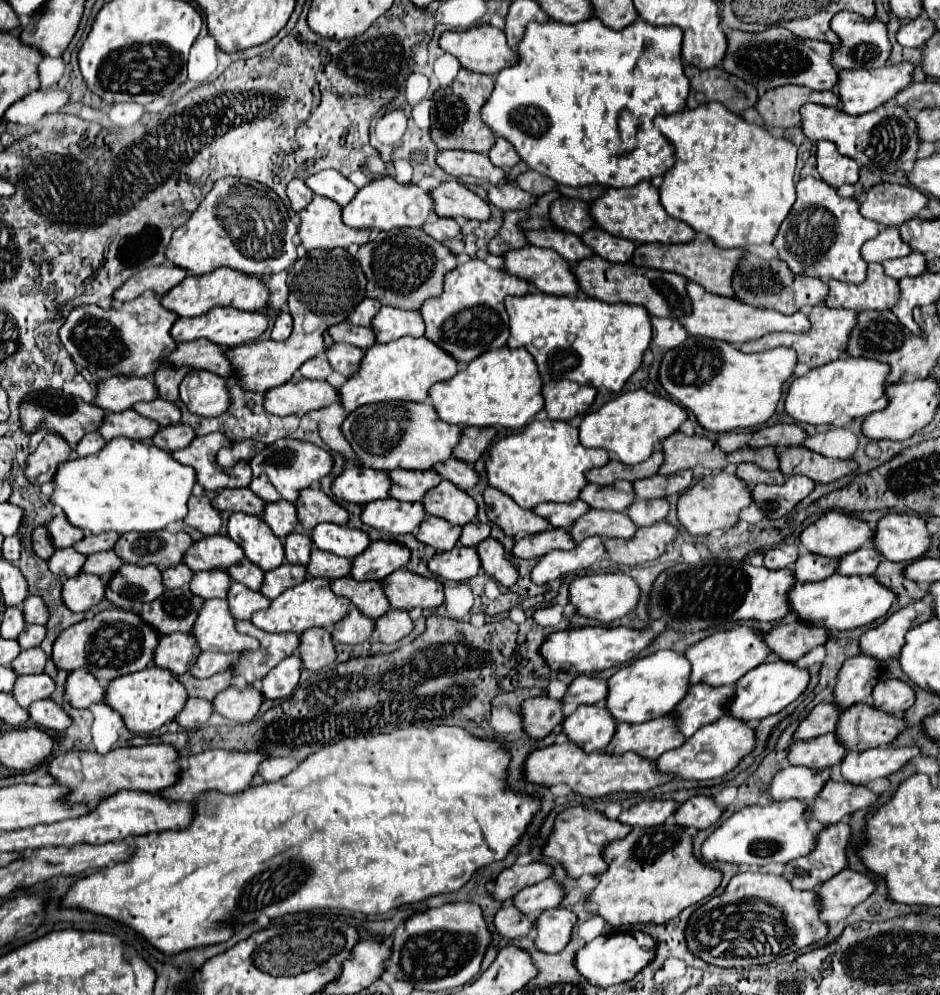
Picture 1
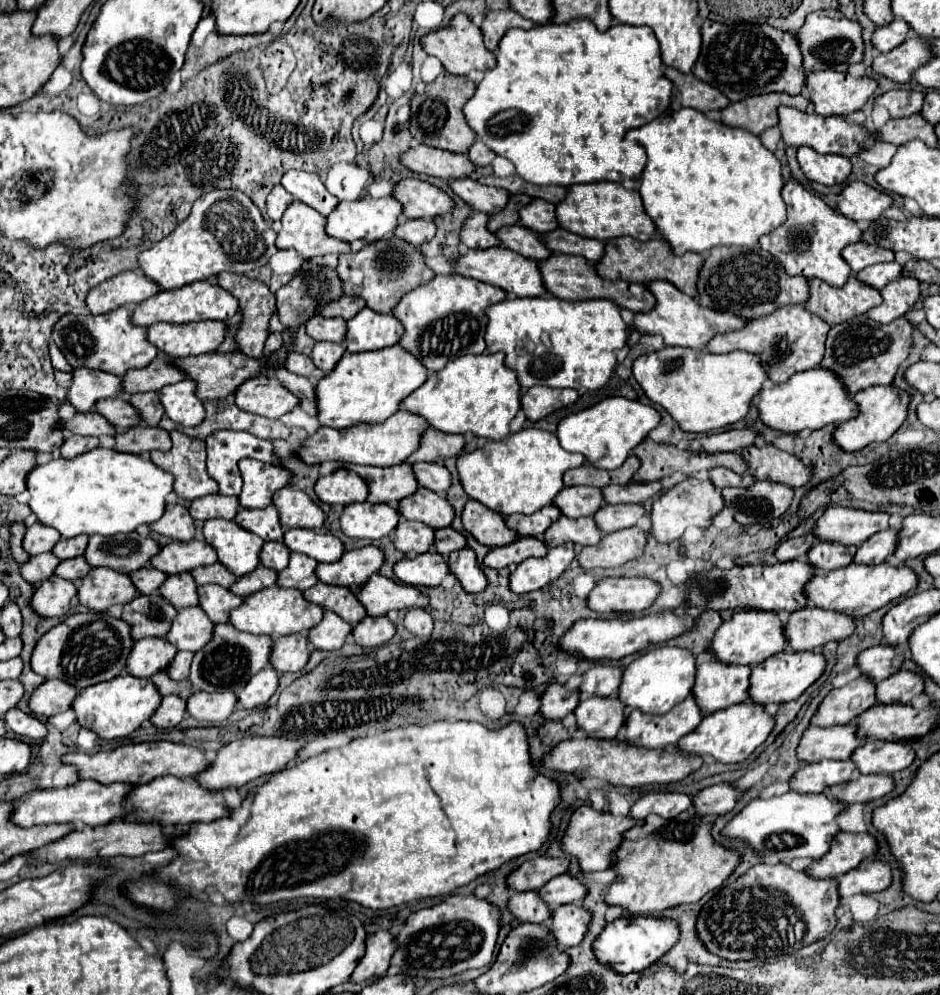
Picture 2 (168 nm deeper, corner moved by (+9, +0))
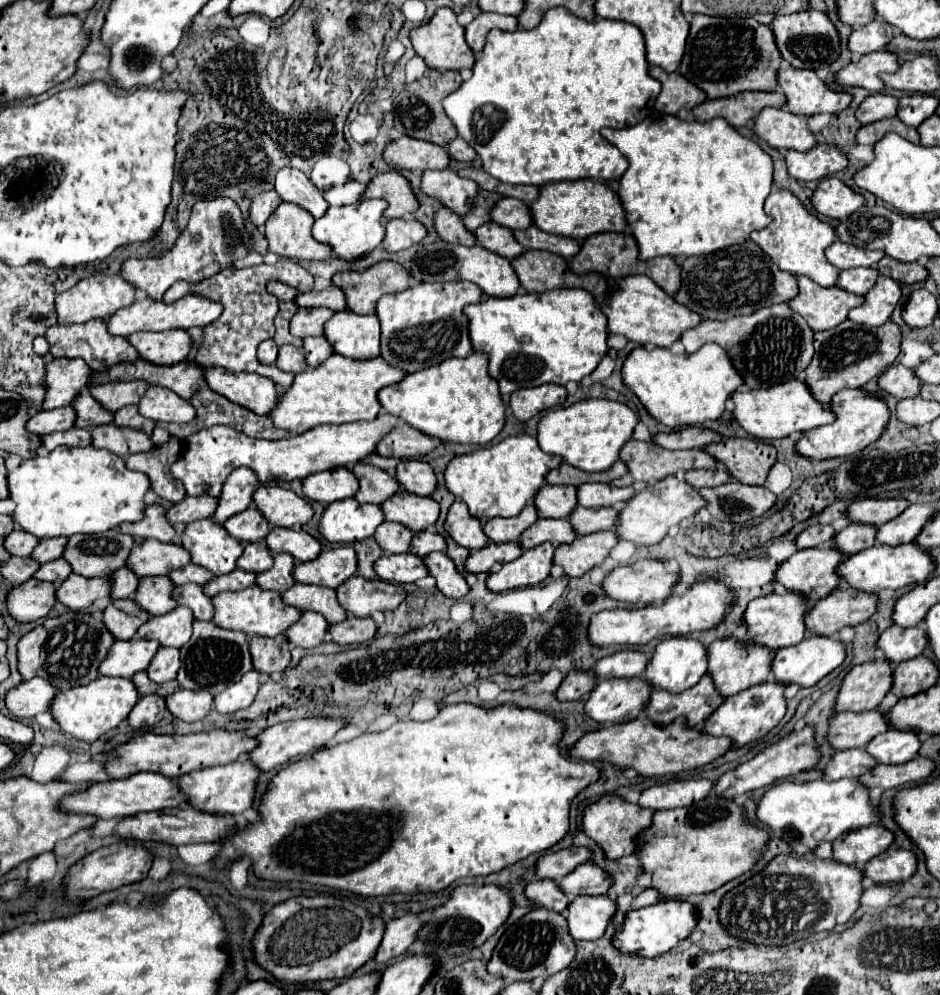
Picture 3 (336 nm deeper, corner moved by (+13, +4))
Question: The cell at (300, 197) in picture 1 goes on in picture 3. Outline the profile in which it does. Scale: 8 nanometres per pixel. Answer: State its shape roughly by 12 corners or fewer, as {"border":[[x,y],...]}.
{"border":[[275,190],[257,194],[249,206],[249,220],[263,226],[281,204]]}

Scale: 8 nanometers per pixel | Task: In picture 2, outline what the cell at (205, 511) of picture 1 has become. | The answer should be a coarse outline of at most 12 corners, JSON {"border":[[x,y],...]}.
{"border":[[167,504],[151,528],[173,540],[191,540],[195,520],[185,504]]}

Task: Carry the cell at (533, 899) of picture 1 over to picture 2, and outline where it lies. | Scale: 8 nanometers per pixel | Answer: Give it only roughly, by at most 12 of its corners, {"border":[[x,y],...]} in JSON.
{"border":[[569,874],[551,878],[537,894],[555,908],[581,902],[587,888]]}

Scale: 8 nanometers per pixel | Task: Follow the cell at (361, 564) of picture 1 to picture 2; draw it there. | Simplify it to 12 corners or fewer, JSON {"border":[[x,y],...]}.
{"border":[[381,548],[345,552],[319,564],[325,584],[359,588],[385,562]]}

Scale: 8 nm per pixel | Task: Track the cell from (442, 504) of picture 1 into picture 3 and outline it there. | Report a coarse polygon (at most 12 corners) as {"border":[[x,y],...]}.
{"border":[[399,488],[381,504],[387,520],[413,532],[431,528],[439,504]]}

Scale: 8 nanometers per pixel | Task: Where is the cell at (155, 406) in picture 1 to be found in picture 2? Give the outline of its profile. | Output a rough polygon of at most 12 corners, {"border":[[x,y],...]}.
{"border":[[123,398],[99,400],[101,412],[117,430],[141,424]]}

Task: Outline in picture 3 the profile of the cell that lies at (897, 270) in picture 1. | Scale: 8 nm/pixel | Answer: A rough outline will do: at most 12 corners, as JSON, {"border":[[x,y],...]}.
{"border":[[877,268],[839,272],[837,288],[865,296],[877,280]]}

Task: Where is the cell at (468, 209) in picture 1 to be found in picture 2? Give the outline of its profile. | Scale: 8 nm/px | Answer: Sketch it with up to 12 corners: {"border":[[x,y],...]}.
{"border":[[401,180],[393,196],[407,218],[435,218],[455,208],[431,182]]}

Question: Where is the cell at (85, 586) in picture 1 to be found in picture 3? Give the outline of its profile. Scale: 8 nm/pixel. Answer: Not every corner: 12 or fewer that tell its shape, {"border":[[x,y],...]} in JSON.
{"border":[[31,578],[9,590],[7,612],[17,622],[45,618],[55,584]]}

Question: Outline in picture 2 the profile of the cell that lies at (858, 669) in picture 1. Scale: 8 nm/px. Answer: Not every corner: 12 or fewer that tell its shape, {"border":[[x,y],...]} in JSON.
{"border":[[879,644],[857,656],[861,676],[875,684],[891,676],[901,658]]}

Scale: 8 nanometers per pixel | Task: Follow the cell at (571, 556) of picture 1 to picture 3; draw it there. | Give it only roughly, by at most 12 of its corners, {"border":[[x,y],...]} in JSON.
{"border":[[555,546],[525,550],[487,578],[495,594],[549,578]]}

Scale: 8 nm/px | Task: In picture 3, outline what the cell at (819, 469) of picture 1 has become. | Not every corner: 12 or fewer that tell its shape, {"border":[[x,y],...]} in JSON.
{"border":[[723,438],[703,450],[731,478],[761,486],[777,460],[773,446]]}

